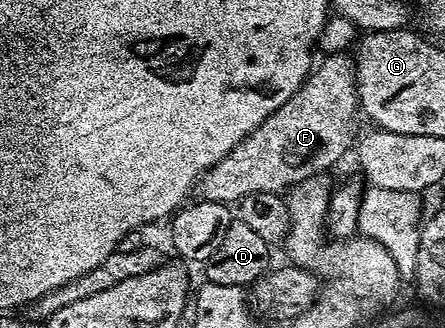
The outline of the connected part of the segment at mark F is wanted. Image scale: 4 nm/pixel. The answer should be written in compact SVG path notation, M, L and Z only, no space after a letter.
M347 53L329 54L315 63L308 79L282 108L278 108L250 136L243 138L218 164L214 164L198 183L199 197L206 202L236 204L250 193L270 192L279 194L307 178L323 175L348 149L353 149L356 134L356 114L361 113L360 97L356 91L356 63Z

